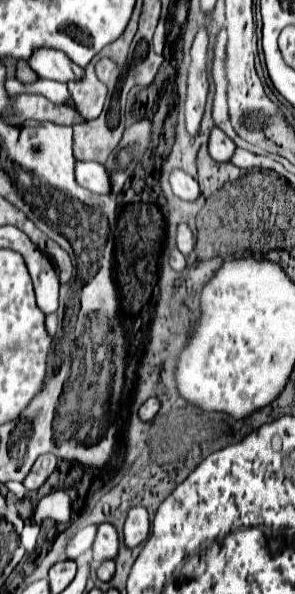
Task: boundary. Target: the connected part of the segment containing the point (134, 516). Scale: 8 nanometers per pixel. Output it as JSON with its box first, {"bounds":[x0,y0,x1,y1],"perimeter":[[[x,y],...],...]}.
{"bounds":[123,507,149,549],"perimeter":[[[133,507],[123,525],[123,543],[127,549],[135,549],[149,535],[149,513],[143,507]]]}

